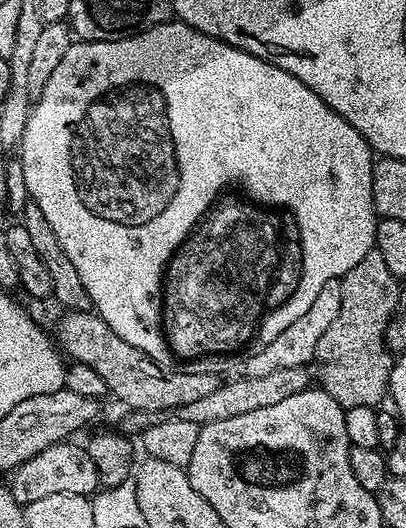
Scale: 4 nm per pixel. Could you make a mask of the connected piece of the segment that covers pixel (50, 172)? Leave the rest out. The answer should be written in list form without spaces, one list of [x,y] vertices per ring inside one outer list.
[[[169,20],[144,30],[133,38],[113,42],[73,41],[70,52],[62,56],[62,64],[54,68],[54,76],[46,80],[42,92],[35,99],[32,115],[26,120],[26,132],[20,141],[18,155],[22,168],[25,169],[29,199],[36,202],[38,208],[42,208],[42,216],[46,216],[50,228],[54,228],[54,236],[58,236],[58,244],[66,248],[66,256],[70,256],[74,268],[78,268],[82,284],[92,301],[92,310],[112,329],[114,336],[122,336],[126,344],[134,344],[138,352],[146,352],[146,356],[150,356],[159,366],[165,368],[171,367],[174,362],[174,355],[162,333],[162,283],[166,267],[172,261],[172,255],[183,246],[184,239],[196,229],[201,219],[221,197],[220,189],[223,186],[237,182],[238,185],[244,186],[243,193],[249,199],[268,208],[285,206],[300,229],[300,250],[304,253],[304,267],[300,270],[300,279],[297,280],[292,295],[281,306],[276,306],[273,310],[271,307],[261,317],[254,339],[256,350],[266,348],[270,340],[276,339],[285,328],[290,328],[290,324],[295,324],[314,305],[314,299],[326,284],[343,278],[344,274],[350,272],[350,268],[354,268],[354,264],[358,264],[358,260],[362,260],[362,256],[369,254],[376,245],[378,215],[372,203],[374,151],[367,140],[342,116],[338,116],[338,112],[328,107],[313,90],[306,88],[306,84],[298,80],[298,76],[290,76],[290,72],[250,52],[234,48],[214,36],[206,36],[179,20]]]

